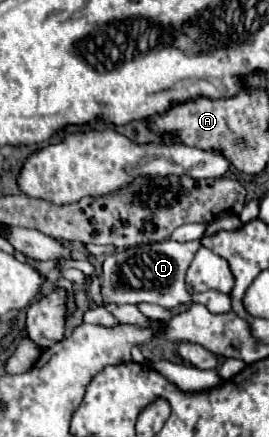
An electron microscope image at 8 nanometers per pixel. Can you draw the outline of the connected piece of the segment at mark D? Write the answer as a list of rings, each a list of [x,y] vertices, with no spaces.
[[[165,239],[151,245],[139,245],[125,251],[117,251],[113,255],[107,255],[101,269],[101,295],[105,303],[155,303],[165,309],[175,309],[179,305],[197,301],[205,305],[211,313],[227,313],[231,311],[231,299],[225,293],[209,291],[209,293],[189,293],[185,283],[187,267],[193,261],[193,255],[199,251],[201,241],[189,241],[189,243],[177,243],[173,239]]]

